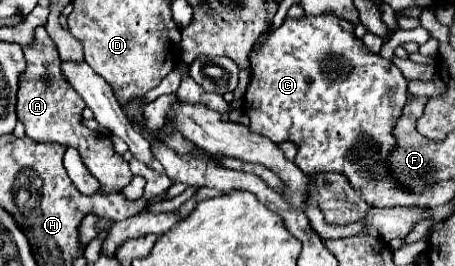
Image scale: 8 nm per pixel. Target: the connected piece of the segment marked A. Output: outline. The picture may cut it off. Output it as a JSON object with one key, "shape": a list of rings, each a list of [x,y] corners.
{"shape":[[[43,26],[37,28],[33,46],[23,48],[23,54],[27,60],[27,68],[19,78],[17,118],[25,124],[25,134],[37,142],[57,142],[63,146],[73,146],[81,154],[81,160],[89,174],[99,180],[101,194],[113,194],[125,188],[133,178],[129,164],[121,154],[113,150],[113,144],[103,144],[103,136],[83,124],[85,100],[73,90],[73,86],[69,86],[69,82],[65,82],[57,48]]]}

